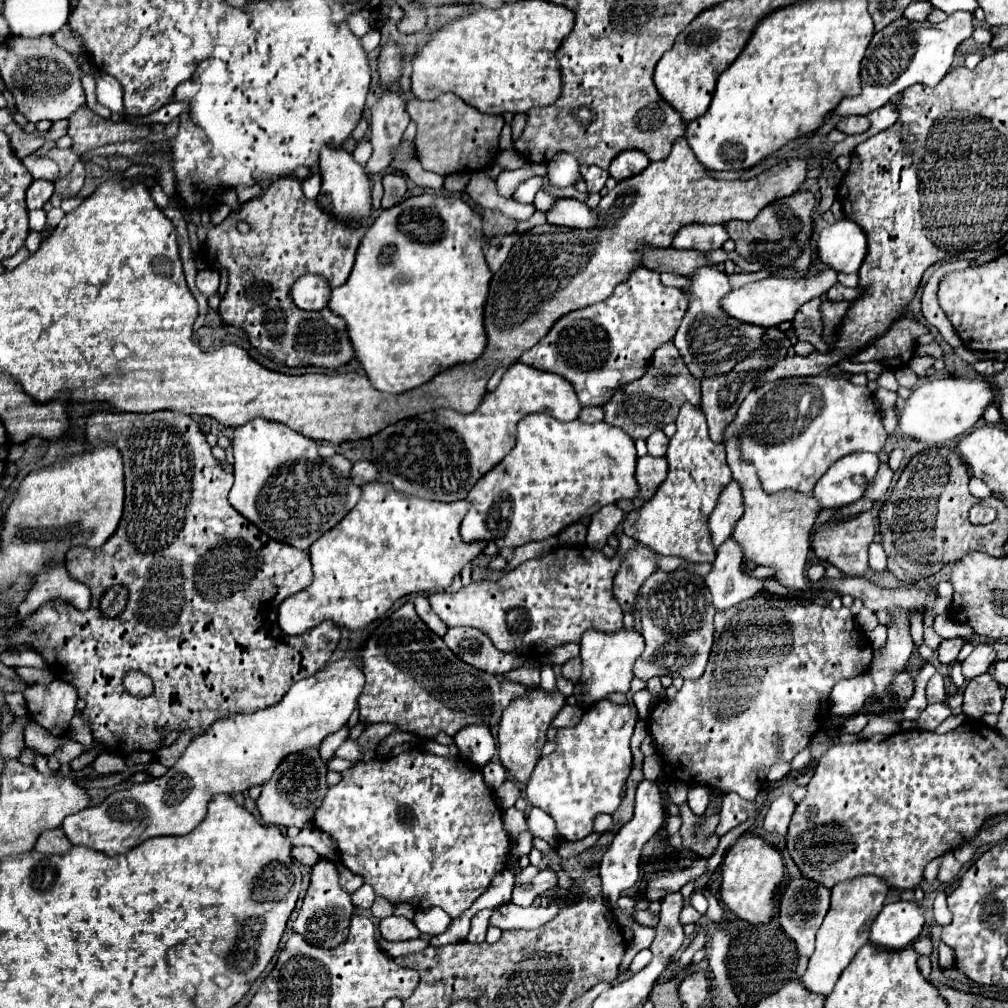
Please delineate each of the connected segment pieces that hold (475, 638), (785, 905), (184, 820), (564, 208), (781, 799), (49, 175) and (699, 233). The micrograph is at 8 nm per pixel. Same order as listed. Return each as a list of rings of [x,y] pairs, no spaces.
[[[452,627],[442,637],[450,651],[454,651],[464,663],[488,671],[492,675],[508,673],[522,665],[522,655],[498,651],[492,641],[472,627]]]
[[[794,877],[786,883],[786,889],[782,891],[780,905],[778,905],[778,925],[780,929],[796,943],[796,949],[800,955],[810,957],[814,953],[814,937],[820,929],[824,915],[830,907],[830,889],[808,879],[808,877]]]
[[[342,657],[336,663],[328,663],[312,677],[306,677],[290,687],[290,691],[278,701],[274,707],[250,713],[250,715],[236,715],[224,721],[216,721],[204,733],[196,735],[182,757],[168,769],[166,775],[150,779],[146,783],[138,783],[126,791],[116,791],[108,795],[100,805],[86,807],[74,815],[68,815],[62,823],[62,829],[72,845],[84,845],[90,849],[104,851],[108,855],[126,853],[132,847],[140,845],[142,841],[158,835],[186,835],[196,829],[202,819],[206,817],[206,805],[216,793],[242,793],[248,791],[252,785],[262,785],[272,777],[276,765],[288,755],[300,749],[318,747],[320,741],[340,729],[352,715],[356,701],[364,687],[364,673],[354,659]]]
[[[558,199],[556,205],[546,213],[548,223],[572,227],[572,229],[592,229],[598,223],[598,213],[578,199]]]
[[[788,795],[774,797],[768,807],[768,813],[764,817],[764,829],[770,833],[786,835],[794,807],[796,807],[796,803],[792,801],[792,797],[788,797]]]
[[[28,155],[22,159],[24,167],[30,171],[34,179],[46,179],[46,181],[56,181],[58,177],[58,165],[50,161],[48,157],[38,157],[38,155]]]
[[[690,223],[684,225],[676,237],[672,247],[676,249],[696,249],[696,251],[712,251],[720,249],[728,239],[728,233],[722,225],[702,225]]]

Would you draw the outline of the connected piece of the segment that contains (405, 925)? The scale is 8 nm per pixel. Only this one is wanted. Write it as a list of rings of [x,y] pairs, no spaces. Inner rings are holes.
[[[396,915],[386,917],[386,919],[380,921],[380,933],[382,933],[382,937],[388,939],[388,941],[416,939],[416,937],[420,935],[418,927],[416,927],[412,921],[404,919],[404,917],[396,917]]]

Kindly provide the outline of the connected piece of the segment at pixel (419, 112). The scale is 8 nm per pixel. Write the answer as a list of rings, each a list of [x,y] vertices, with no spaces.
[[[442,93],[434,101],[412,99],[406,103],[406,111],[412,121],[418,125],[416,145],[418,159],[424,169],[434,171],[438,175],[448,175],[456,171],[478,171],[486,169],[498,153],[498,137],[504,125],[500,115],[486,115],[478,109],[466,105],[454,93]]]

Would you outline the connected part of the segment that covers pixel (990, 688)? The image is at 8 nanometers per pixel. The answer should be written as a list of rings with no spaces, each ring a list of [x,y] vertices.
[[[984,673],[966,685],[962,709],[970,719],[980,719],[986,713],[1002,711],[1002,689],[992,673]]]

